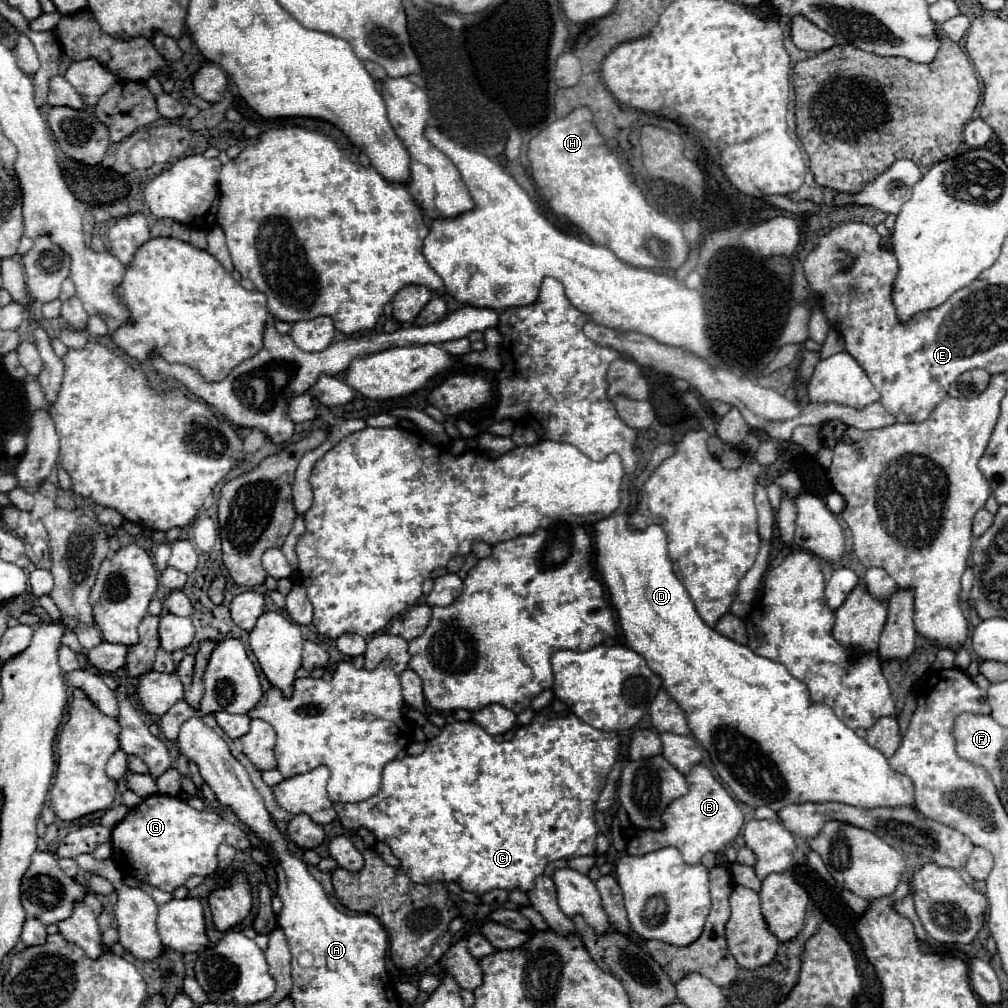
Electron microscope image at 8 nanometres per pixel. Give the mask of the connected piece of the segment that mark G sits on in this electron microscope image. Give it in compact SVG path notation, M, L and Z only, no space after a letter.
M156 793L148 799L144 799L138 807L130 809L128 815L124 817L124 821L114 827L114 831L112 831L112 847L114 847L112 859L124 877L136 877L144 883L152 883L154 887L158 887L162 891L174 891L176 887L184 885L184 881L190 875L206 877L206 875L214 873L214 869L218 867L218 863L216 863L218 849L216 847L220 843L228 843L236 849L250 849L250 841L248 841L244 829L240 829L238 825L224 821L214 811L196 811L184 799Z

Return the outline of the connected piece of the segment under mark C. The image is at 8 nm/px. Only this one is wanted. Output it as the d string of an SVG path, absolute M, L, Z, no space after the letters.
M538 715L538 717L534 717L534 721L530 725L518 727L518 731L514 733L514 737L510 741L500 741L500 743L474 721L452 723L452 725L446 725L438 737L428 741L426 751L422 755L406 755L404 759L390 761L382 771L384 781L382 781L378 795L374 795L366 801L360 801L360 803L342 803L342 805L336 805L334 809L336 809L338 819L342 821L344 827L348 827L348 829L366 827L376 835L378 841L390 845L392 853L400 859L402 871L406 871L406 875L410 875L410 879L414 879L414 883L458 881L464 891L478 893L478 895L482 895L490 889L496 889L496 887L506 889L506 891L508 889L528 891L534 887L534 879L544 873L544 867L550 861L572 859L572 857L580 857L580 855L594 855L596 835L598 835L598 829L594 823L594 805L606 785L606 777L612 771L616 757L618 757L618 745L620 745L618 733L594 729L588 723L584 723L582 719L578 719L576 715L568 715L568 717L560 717L560 719L546 719L546 717Z

